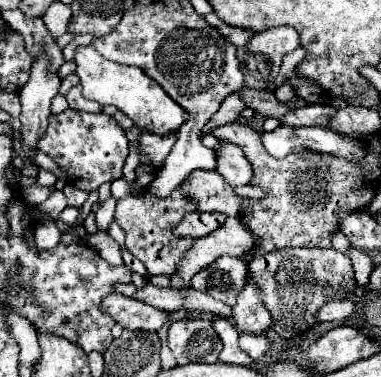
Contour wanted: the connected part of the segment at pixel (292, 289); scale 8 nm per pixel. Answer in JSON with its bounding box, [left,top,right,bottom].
[248,247,358,339]

